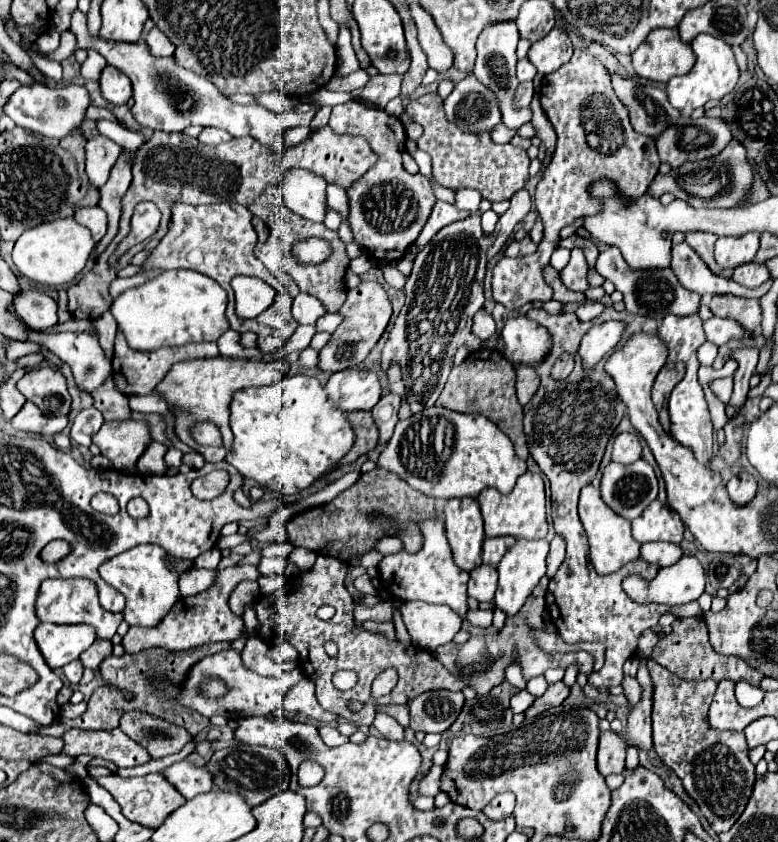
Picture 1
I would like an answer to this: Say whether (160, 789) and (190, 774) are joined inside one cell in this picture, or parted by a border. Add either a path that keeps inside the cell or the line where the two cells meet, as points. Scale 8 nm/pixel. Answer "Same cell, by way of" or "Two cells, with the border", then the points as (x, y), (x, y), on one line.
Two cells, with the border (160, 772), (160, 774), (173, 787), (175, 787), (175, 789), (179, 791), (179, 793), (186, 800)

